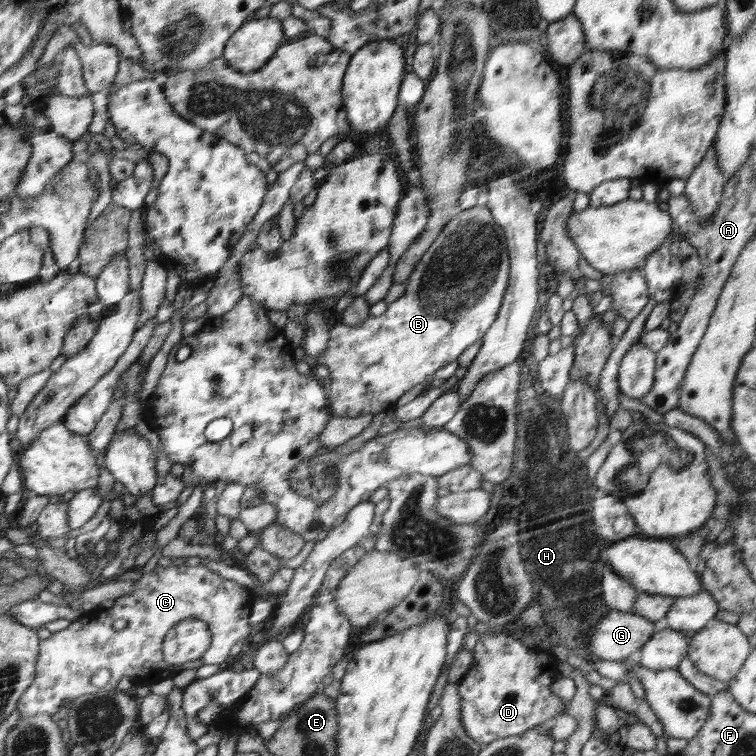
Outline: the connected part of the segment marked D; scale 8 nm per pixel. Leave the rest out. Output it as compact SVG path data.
M499 632L478 640L473 656L474 662L458 682L462 697L460 718L466 733L480 745L517 737L565 713L569 702L560 700L550 690L554 668L540 668L542 674L538 674L540 654L536 648L526 648L520 641Z

